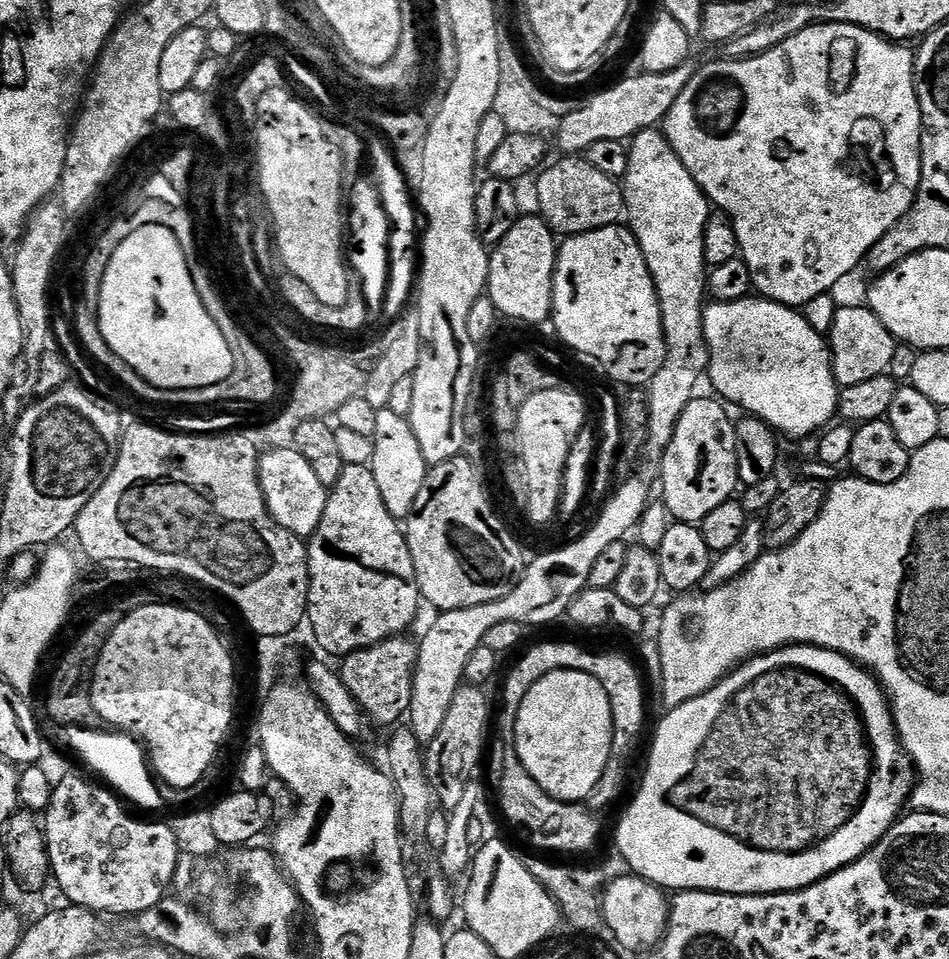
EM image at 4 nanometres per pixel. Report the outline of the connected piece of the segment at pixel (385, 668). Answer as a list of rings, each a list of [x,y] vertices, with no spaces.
[[[408,638],[384,640],[381,644],[351,652],[343,657],[341,664],[344,665],[339,665],[338,671],[342,682],[346,682],[346,690],[354,694],[369,721],[377,720],[380,724],[395,725],[395,720],[411,709],[420,649],[415,639],[404,639]]]

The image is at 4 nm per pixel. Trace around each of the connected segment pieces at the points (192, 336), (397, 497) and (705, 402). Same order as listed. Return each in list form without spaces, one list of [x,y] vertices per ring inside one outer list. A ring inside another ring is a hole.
[[[142,226],[114,250],[100,287],[100,329],[110,350],[146,378],[146,382],[159,388],[184,390],[214,386],[226,379],[236,364],[228,338],[218,330],[206,306],[202,306],[176,233],[166,226]]]
[[[388,408],[379,409],[378,430],[372,435],[372,445],[374,458],[370,467],[378,482],[378,490],[382,493],[382,502],[386,502],[386,510],[390,510],[393,518],[407,521],[408,515],[414,510],[414,502],[418,502],[418,494],[422,494],[422,486],[430,471],[408,417],[394,414]]]
[[[700,394],[688,403],[660,462],[658,480],[661,485],[664,483],[662,502],[673,521],[682,524],[699,525],[710,510],[733,499],[740,484],[735,423],[728,421],[729,409],[719,399],[709,396]]]

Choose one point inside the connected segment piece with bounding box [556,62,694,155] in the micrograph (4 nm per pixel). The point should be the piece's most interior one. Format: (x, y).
(639, 102)

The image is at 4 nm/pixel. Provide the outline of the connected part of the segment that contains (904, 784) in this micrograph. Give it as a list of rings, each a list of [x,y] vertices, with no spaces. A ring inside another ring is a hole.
[[[793,644],[766,652],[763,656],[753,656],[729,672],[706,694],[686,702],[681,708],[671,709],[667,715],[656,728],[644,781],[632,805],[625,810],[616,828],[614,841],[614,847],[622,852],[635,875],[649,880],[651,884],[659,884],[665,890],[729,892],[743,896],[771,896],[774,892],[802,890],[866,855],[900,819],[918,779],[912,758],[896,733],[896,720],[892,716],[892,705],[884,685],[850,657],[841,652],[831,652],[828,648]]]

